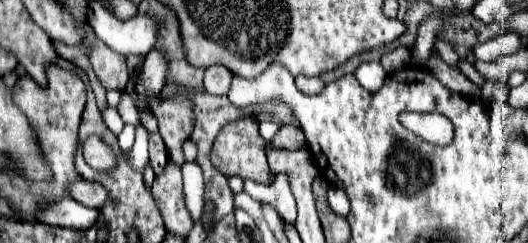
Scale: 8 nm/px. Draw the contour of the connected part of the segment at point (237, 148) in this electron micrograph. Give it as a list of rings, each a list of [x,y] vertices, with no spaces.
[[[252,116],[238,118],[234,122],[228,122],[220,128],[218,138],[212,148],[212,164],[222,172],[224,176],[240,176],[242,180],[254,180],[260,184],[270,184],[274,174],[266,162],[266,140],[258,132],[258,120]]]

